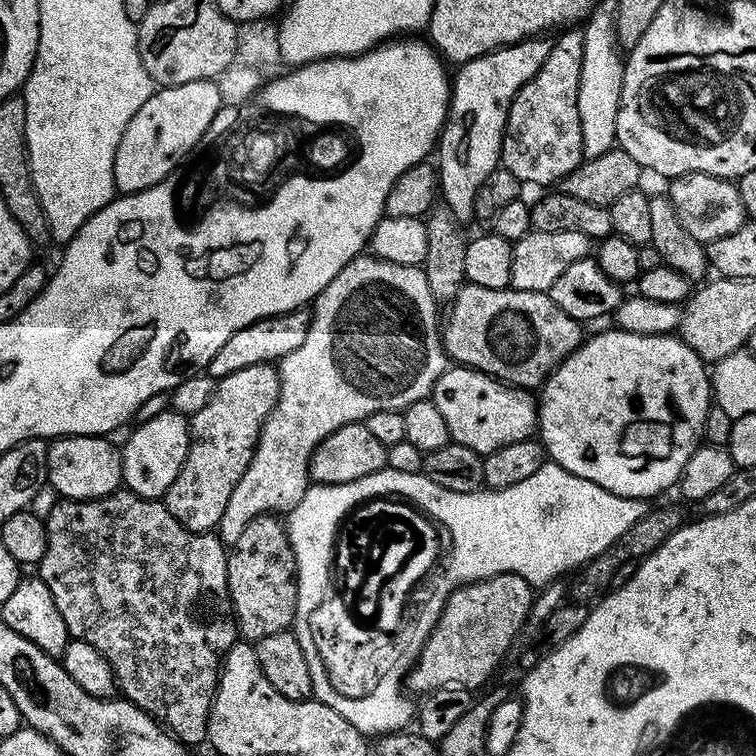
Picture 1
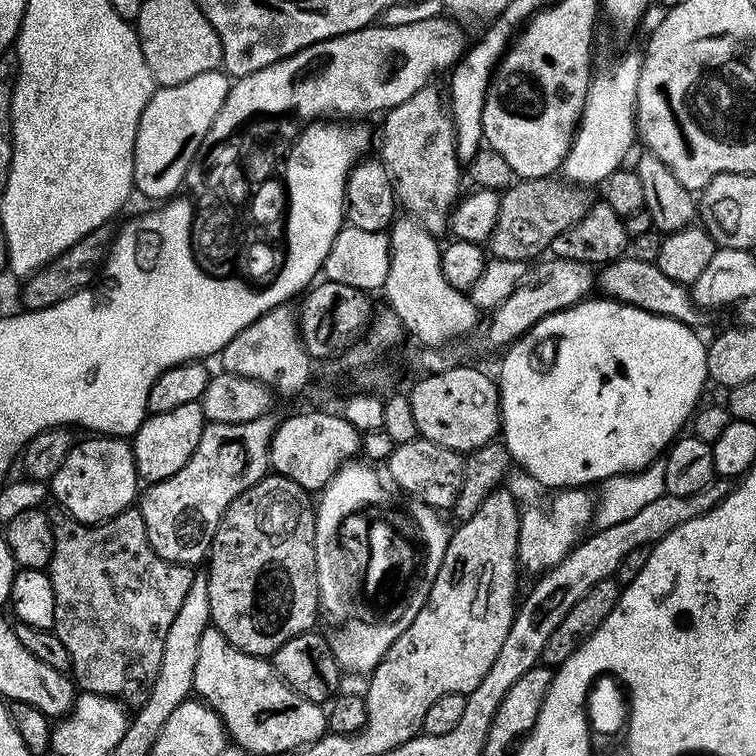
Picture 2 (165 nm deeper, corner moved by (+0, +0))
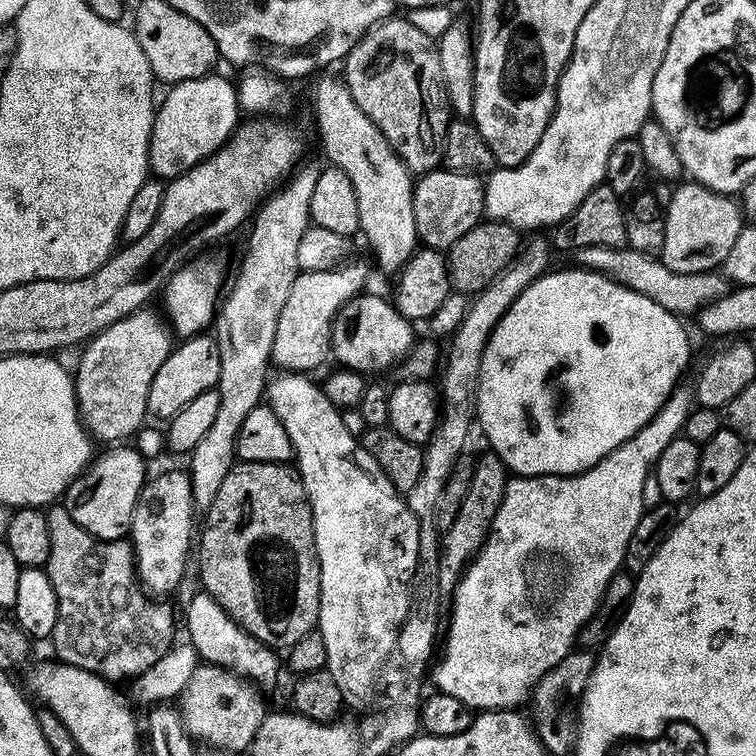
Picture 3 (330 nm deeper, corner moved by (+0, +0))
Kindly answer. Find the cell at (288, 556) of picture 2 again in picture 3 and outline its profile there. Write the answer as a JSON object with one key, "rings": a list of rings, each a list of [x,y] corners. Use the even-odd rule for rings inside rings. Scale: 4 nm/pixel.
{"rings":[[[251,462],[245,463],[245,465],[245,468],[237,467],[228,476],[221,486],[220,492],[214,498],[213,504],[205,511],[200,545],[196,551],[196,572],[198,580],[200,576],[201,586],[204,587],[203,595],[210,602],[214,602],[214,606],[218,606],[218,610],[222,610],[222,614],[226,614],[226,620],[244,638],[250,638],[250,642],[258,642],[258,646],[266,646],[266,650],[287,654],[294,646],[299,646],[301,642],[317,636],[320,630],[320,555],[318,546],[314,542],[314,518],[310,506],[308,482],[295,468],[275,468]]]}

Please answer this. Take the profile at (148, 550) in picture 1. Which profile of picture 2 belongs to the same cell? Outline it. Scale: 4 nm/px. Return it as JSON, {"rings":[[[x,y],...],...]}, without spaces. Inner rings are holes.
{"rings":[[[139,507],[128,508],[104,524],[83,524],[63,510],[53,511],[51,517],[54,554],[46,569],[54,586],[51,631],[62,638],[62,646],[68,651],[75,683],[85,692],[115,698],[147,693],[162,666],[166,630],[170,630],[170,622],[174,622],[178,606],[182,606],[182,598],[186,598],[186,590],[190,590],[193,569],[163,560],[149,546],[146,522],[142,522]]]}

